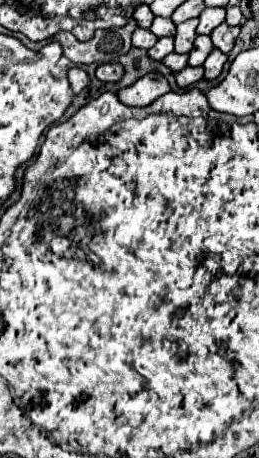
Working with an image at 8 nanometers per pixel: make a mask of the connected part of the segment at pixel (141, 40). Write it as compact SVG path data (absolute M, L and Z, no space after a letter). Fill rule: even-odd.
M138 27L138 29L134 31L134 35L132 35L132 45L134 45L134 47L150 49L156 41L158 41L158 37L156 37L154 33L150 33L148 29L142 29L142 27Z

